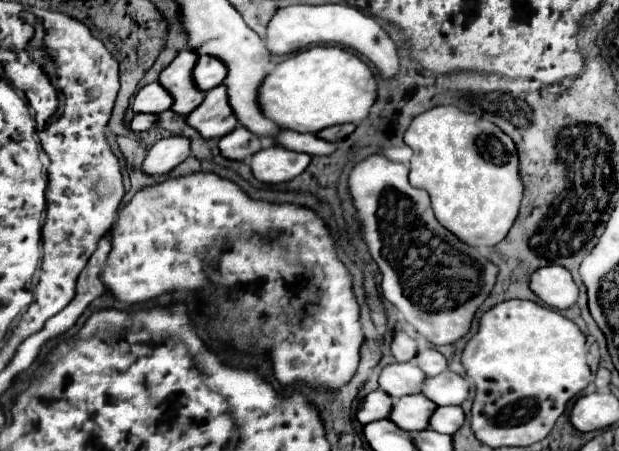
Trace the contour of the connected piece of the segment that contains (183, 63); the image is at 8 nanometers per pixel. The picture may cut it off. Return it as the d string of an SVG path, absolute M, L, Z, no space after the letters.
M181 50L177 54L177 58L159 76L159 84L173 98L171 110L175 114L187 116L187 112L193 112L193 108L201 104L203 94L195 92L195 88L191 88L191 68L195 66L195 60L197 60L197 56L193 56L193 52Z

